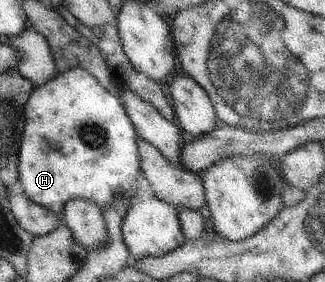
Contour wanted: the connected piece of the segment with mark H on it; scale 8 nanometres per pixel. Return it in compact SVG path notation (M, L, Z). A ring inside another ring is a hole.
M82 68L56 74L49 82L34 88L25 103L16 187L33 202L58 215L73 199L92 200L101 208L108 207L113 197L127 199L131 204L137 194L141 172L137 139L135 125L118 96L106 91L94 76Z

